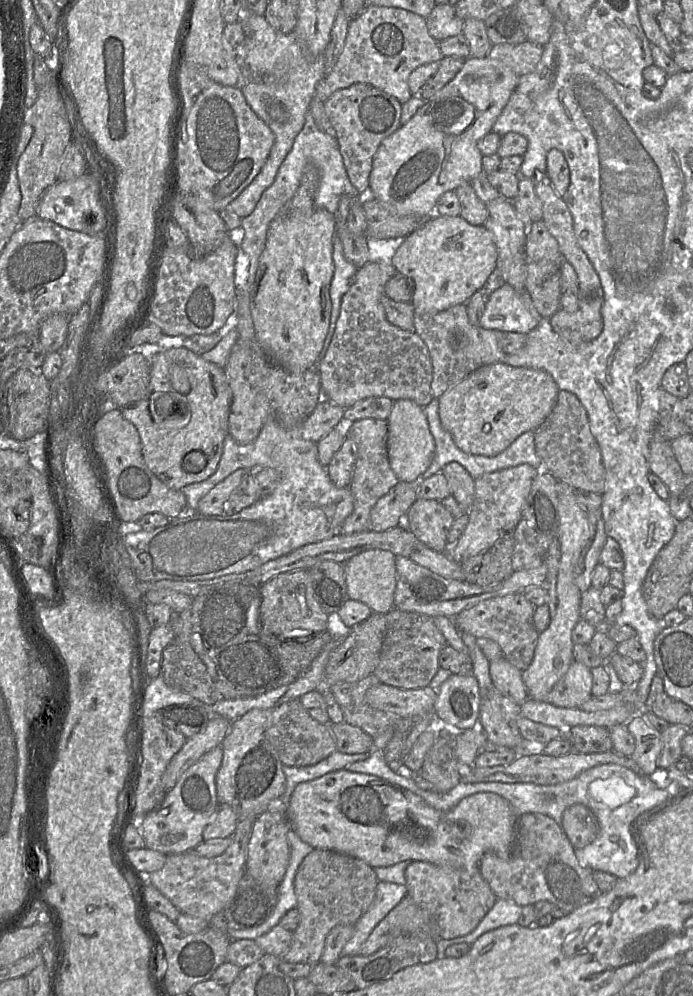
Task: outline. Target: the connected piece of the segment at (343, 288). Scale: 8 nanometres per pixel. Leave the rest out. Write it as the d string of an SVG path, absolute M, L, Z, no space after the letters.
M335 235L333 239L333 263L334 274L329 289L332 305L330 327L320 354L320 360L323 358L335 331L342 298L353 284L355 275L359 270L358 267L346 259L343 253L343 246L337 235Z

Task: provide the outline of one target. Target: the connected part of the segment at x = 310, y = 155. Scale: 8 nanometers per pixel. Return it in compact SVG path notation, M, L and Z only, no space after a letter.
M308 114L302 129L294 139L291 150L282 162L274 182L263 192L253 212L242 219L241 227L244 229L244 238L241 248L244 254L250 258L248 277L250 299L253 283L256 280L256 272L259 269L259 259L265 248L269 226L273 220L287 211L300 185L304 168L307 165L314 165L320 173L320 183L314 196L316 207L325 209L333 214L338 209L339 202L343 196L357 196L360 197L361 202L375 199L370 187L364 194L361 194L352 185L344 167L336 138L321 131L313 117Z

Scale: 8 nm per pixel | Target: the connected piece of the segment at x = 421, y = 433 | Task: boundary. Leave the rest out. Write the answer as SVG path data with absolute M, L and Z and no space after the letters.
M412 400L394 401L387 419L387 449L390 466L402 482L419 482L435 453L435 442L423 408Z

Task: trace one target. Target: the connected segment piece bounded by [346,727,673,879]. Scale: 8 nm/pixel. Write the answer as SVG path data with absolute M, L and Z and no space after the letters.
M395 727L387 729L373 738L373 746L366 760L349 764L346 770L378 776L403 789L420 796L428 805L439 811L454 808L463 798L478 792L492 792L505 798L514 814L519 818L527 813L541 813L554 819L561 827L561 819L566 808L573 804L584 804L589 807L600 824L598 837L583 848L575 849L575 856L580 866L591 871L603 871L623 879L632 874L638 866L638 848L631 833L631 823L641 814L665 802L673 793L673 789L660 788L647 776L638 774L618 764L600 764L583 771L575 778L554 785L534 783L502 783L460 781L451 791L440 793L419 788L411 776L392 771L384 757L384 748L395 734Z

